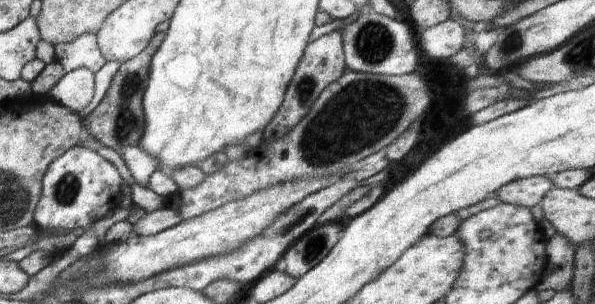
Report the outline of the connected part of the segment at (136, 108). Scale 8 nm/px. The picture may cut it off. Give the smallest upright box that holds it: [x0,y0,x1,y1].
[86,32,165,151]

